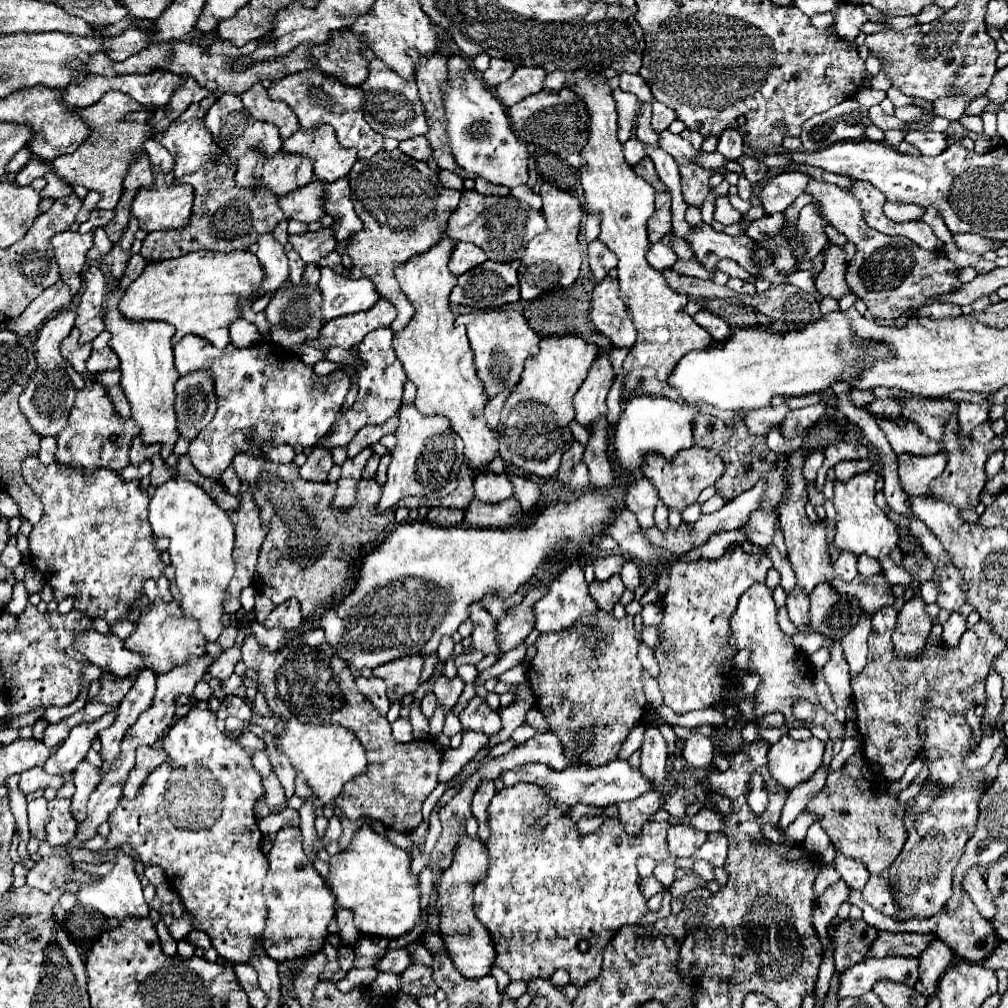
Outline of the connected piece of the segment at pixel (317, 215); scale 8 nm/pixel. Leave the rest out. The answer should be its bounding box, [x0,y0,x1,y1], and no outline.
[278,179,326,225]

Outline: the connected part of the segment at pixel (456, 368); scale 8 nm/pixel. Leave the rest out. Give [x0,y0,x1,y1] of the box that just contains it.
[394,235,498,471]

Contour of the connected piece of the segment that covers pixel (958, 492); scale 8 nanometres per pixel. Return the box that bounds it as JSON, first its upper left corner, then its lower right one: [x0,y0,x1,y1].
[930,413,1006,509]

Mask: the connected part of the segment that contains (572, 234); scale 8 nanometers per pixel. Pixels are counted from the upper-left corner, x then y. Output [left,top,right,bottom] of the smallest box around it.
[518,183,582,301]

